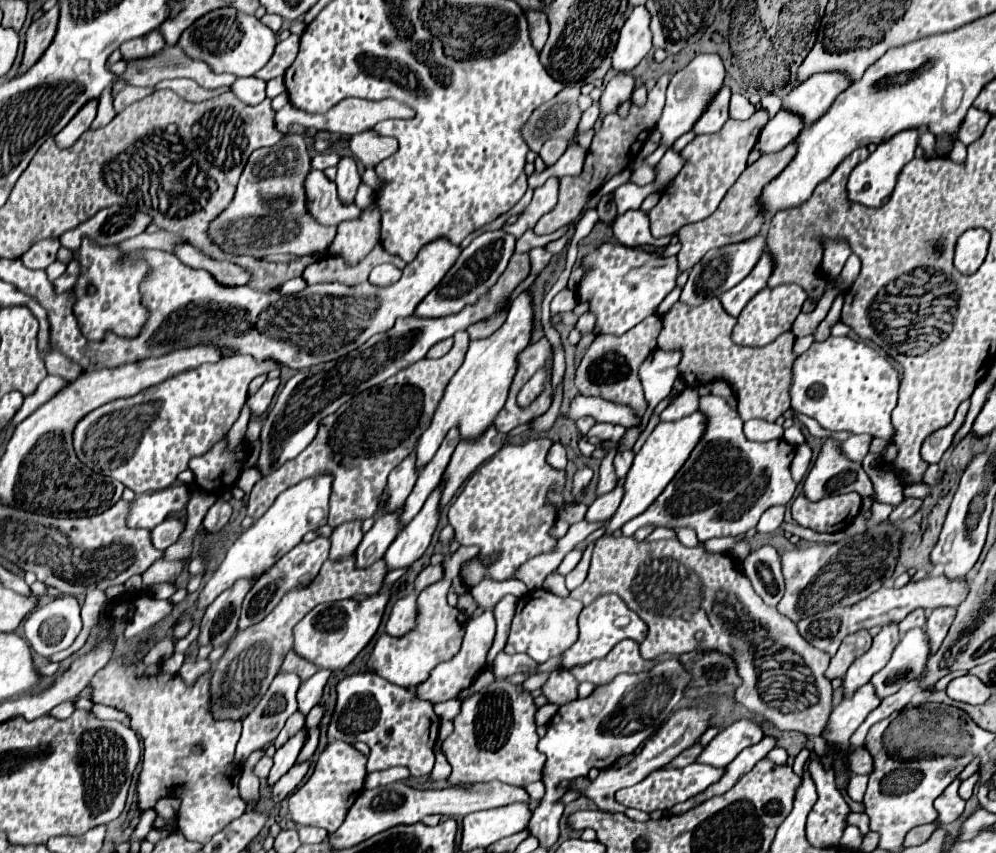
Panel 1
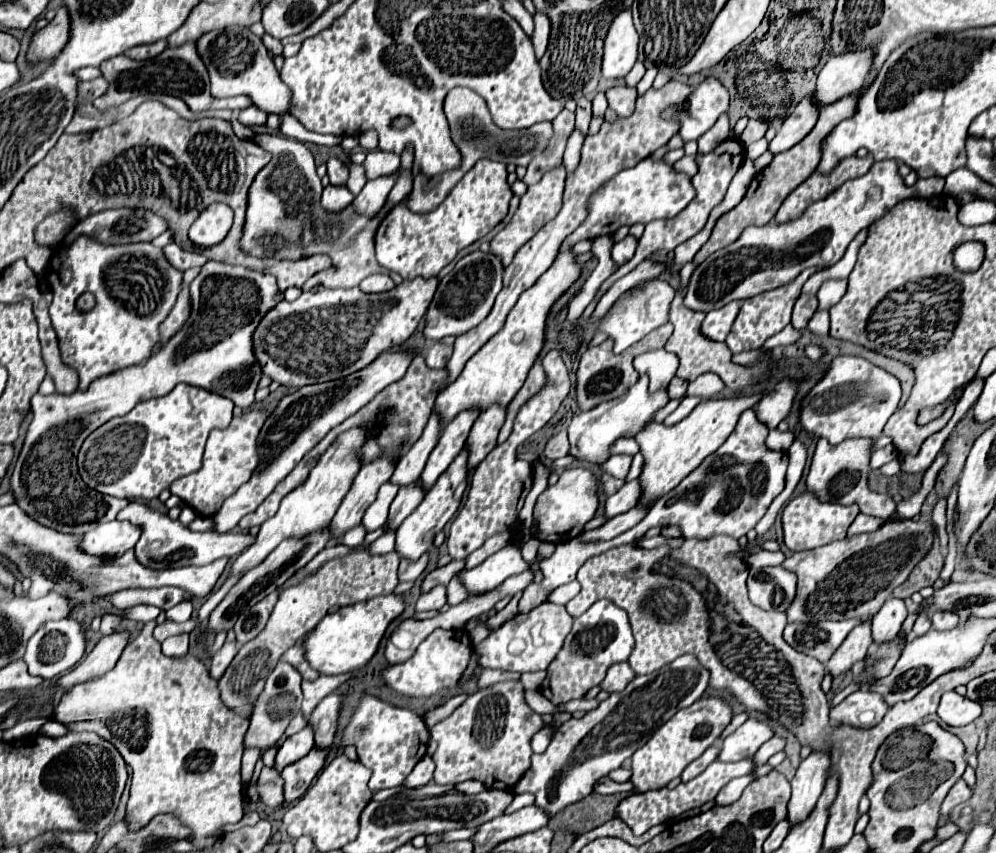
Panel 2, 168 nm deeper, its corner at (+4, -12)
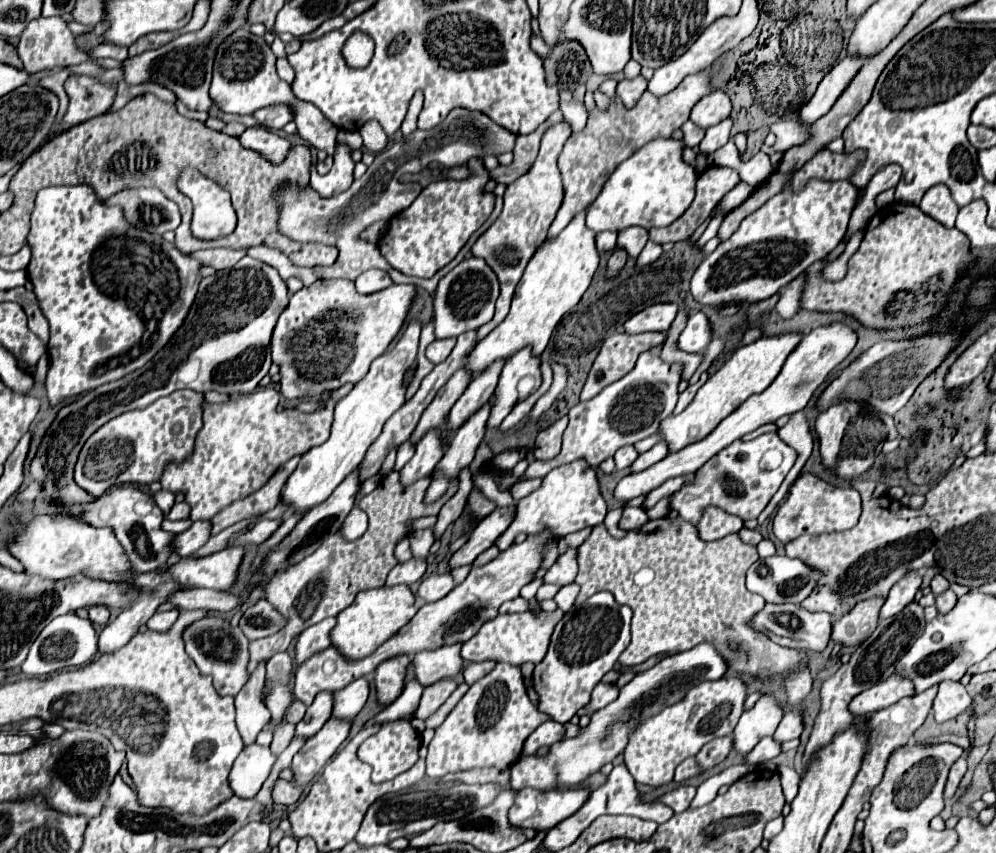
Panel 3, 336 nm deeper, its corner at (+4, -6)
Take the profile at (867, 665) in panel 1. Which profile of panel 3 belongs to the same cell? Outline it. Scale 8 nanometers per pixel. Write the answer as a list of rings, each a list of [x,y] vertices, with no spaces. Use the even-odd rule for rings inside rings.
[[[909,572],[905,578],[901,578],[895,586],[893,586],[893,592],[889,592],[881,612],[879,612],[879,620],[885,620],[885,618],[891,618],[895,614],[899,614],[917,594],[919,590],[919,584],[921,584],[921,574],[919,572]]]

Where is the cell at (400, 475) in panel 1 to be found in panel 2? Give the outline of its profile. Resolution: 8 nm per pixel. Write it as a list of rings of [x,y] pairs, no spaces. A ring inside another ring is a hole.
[[[433,412],[427,426],[425,426],[425,430],[423,430],[423,434],[421,434],[421,438],[397,462],[397,468],[395,468],[395,472],[391,476],[393,484],[407,486],[409,482],[415,482],[421,476],[421,470],[425,468],[425,462],[427,462],[431,450],[435,448],[435,444],[439,440],[441,428],[443,428],[443,422],[441,422],[439,414]]]

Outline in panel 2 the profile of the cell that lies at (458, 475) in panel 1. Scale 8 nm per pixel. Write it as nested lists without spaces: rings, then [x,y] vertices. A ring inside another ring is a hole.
[[[491,404],[479,414],[467,438],[469,468],[475,468],[479,462],[483,462],[485,456],[497,446],[497,434],[505,422],[505,416],[507,410],[499,404]]]

